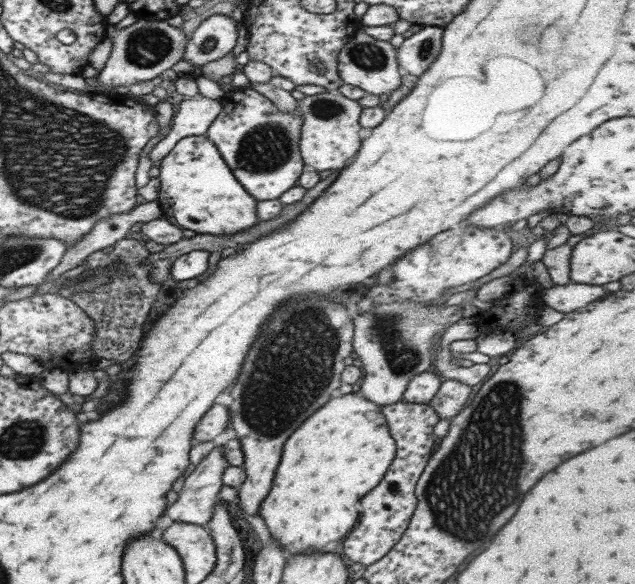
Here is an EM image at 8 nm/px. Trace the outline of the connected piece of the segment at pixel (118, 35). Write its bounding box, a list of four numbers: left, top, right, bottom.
[92,18,190,96]

